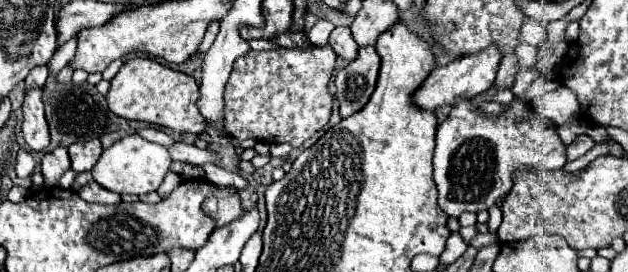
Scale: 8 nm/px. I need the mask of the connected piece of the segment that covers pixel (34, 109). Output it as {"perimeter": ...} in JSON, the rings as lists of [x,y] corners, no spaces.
{"perimeter":[[[31,89],[23,101],[23,139],[33,151],[43,151],[49,145],[49,127],[43,113],[41,89]]]}

